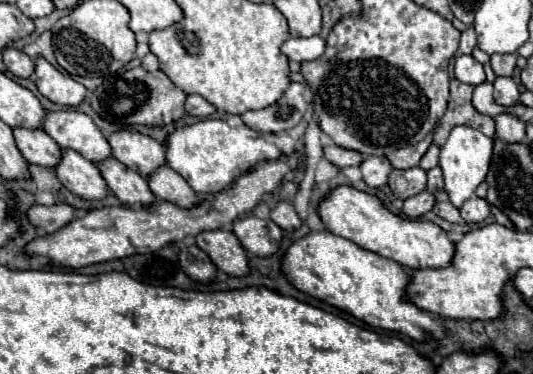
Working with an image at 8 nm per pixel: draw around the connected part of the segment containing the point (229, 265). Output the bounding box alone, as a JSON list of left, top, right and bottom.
[196,230,248,276]

